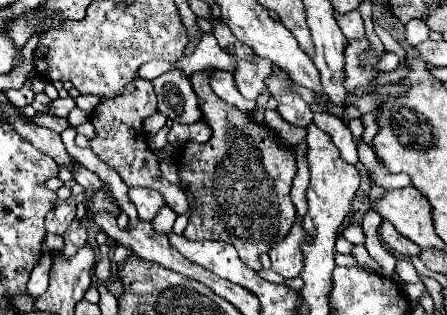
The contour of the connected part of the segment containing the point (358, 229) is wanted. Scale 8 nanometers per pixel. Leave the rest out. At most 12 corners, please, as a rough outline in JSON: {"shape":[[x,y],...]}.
{"shape":[[361,223],[347,225],[343,237],[353,245],[365,241]]}

